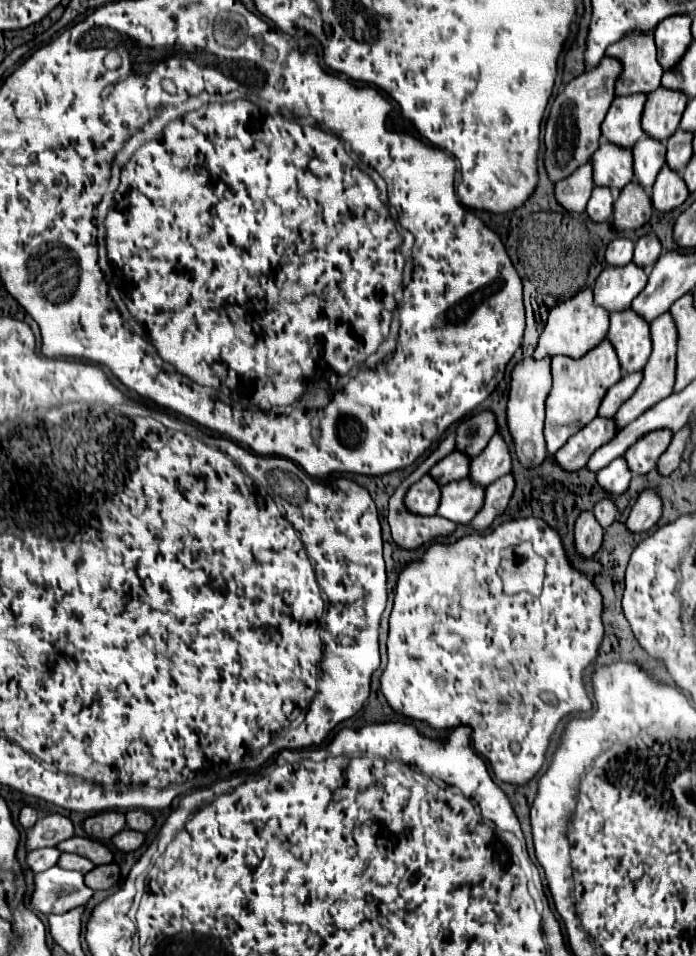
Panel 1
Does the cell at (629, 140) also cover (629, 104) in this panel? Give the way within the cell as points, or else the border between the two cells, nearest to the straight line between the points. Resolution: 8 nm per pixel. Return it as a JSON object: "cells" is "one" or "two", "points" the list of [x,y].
{"cells":"one","points":[[633,122]]}

